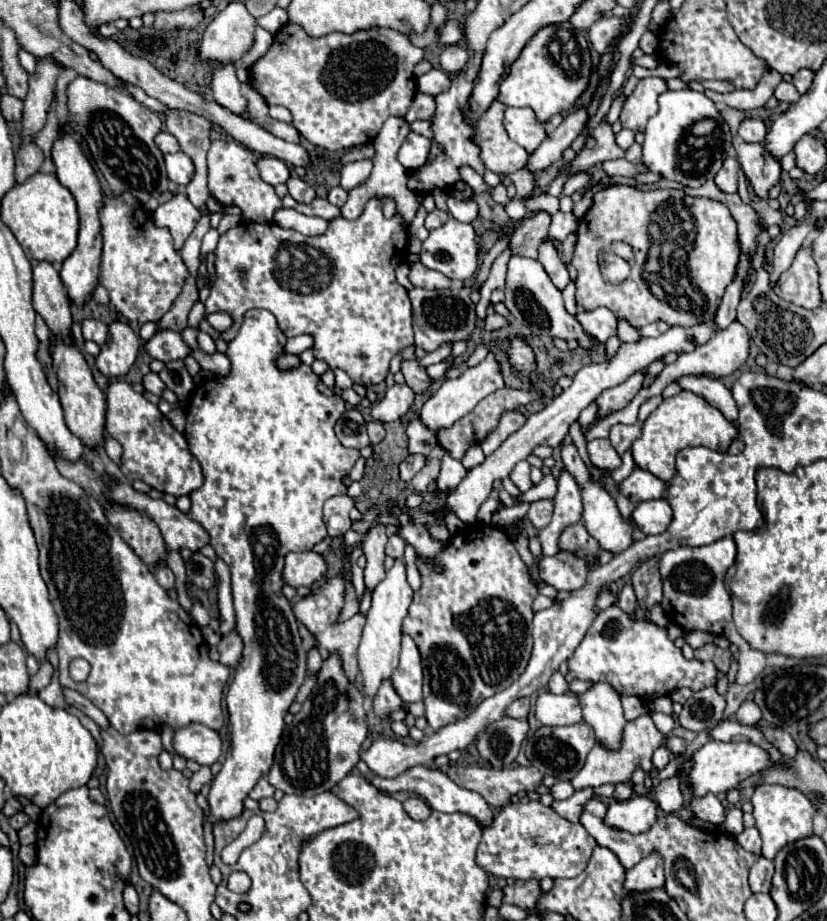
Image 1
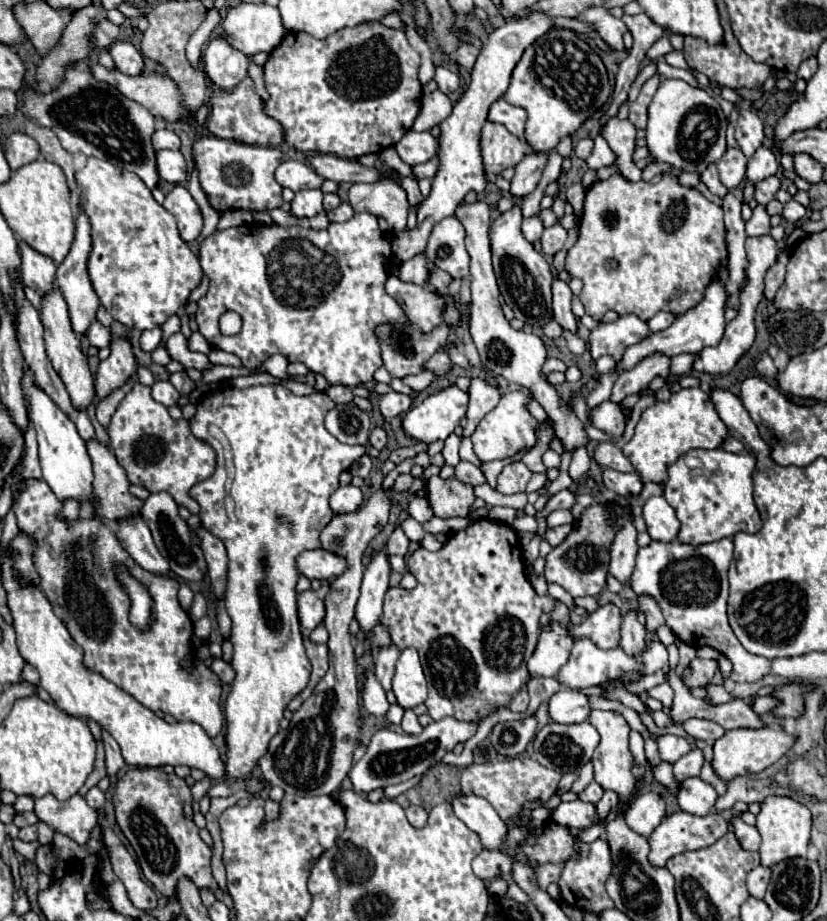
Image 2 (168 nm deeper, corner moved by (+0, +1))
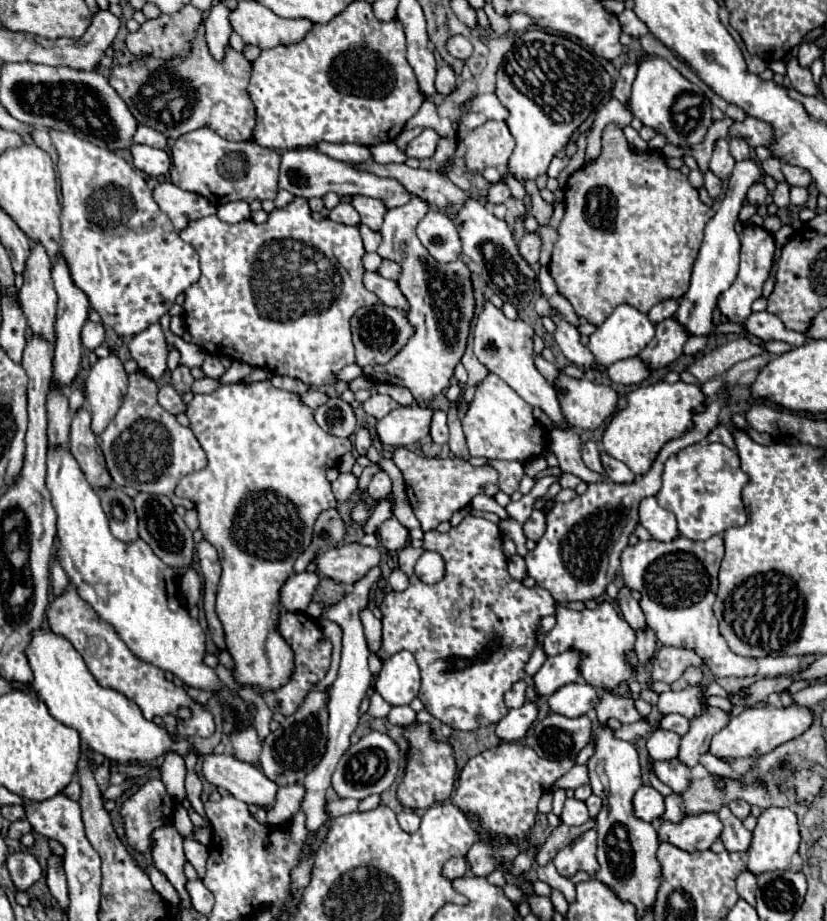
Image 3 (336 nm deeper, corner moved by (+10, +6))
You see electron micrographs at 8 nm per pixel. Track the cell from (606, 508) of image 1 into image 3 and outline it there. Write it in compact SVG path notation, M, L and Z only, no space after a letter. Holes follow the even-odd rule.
M625 584L619 586L619 594L617 594L617 604L619 604L619 610L623 614L623 618L631 624L631 628L645 628L645 616L639 608L639 602L635 602L631 598L631 588L627 588Z

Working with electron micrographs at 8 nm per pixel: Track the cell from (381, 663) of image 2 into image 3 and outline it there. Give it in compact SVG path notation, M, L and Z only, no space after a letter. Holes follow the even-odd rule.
M365 608L361 612L361 622L365 626L365 638L369 644L371 652L379 652L381 650L381 620L377 620L369 608Z

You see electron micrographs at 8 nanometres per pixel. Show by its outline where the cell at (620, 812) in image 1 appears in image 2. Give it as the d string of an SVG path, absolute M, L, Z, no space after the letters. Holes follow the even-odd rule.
M639 793L625 811L627 825L635 833L645 837L649 837L651 831L655 831L655 827L661 823L663 817L665 817L665 801L661 799L659 793Z

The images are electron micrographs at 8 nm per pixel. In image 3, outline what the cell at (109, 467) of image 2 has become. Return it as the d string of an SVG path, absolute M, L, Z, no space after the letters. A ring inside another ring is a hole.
M85 408L73 414L69 450L79 462L87 482L95 490L101 490L101 486L113 484L113 478L109 478L109 470L105 470L105 458L101 454L97 436L91 430L91 414Z

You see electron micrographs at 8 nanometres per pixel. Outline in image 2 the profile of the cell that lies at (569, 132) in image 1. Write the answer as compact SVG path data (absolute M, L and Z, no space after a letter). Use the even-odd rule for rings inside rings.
M535 151L525 155L525 159L515 167L515 177L511 179L511 195L517 199L529 195L537 187L545 165L547 165L547 155Z

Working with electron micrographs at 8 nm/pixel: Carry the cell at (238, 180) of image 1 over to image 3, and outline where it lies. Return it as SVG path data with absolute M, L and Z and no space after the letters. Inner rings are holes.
M199 128L183 134L171 148L171 182L183 190L207 198L213 206L235 200L275 200L279 178L279 152L257 146L257 142L231 142L217 136L209 128Z

